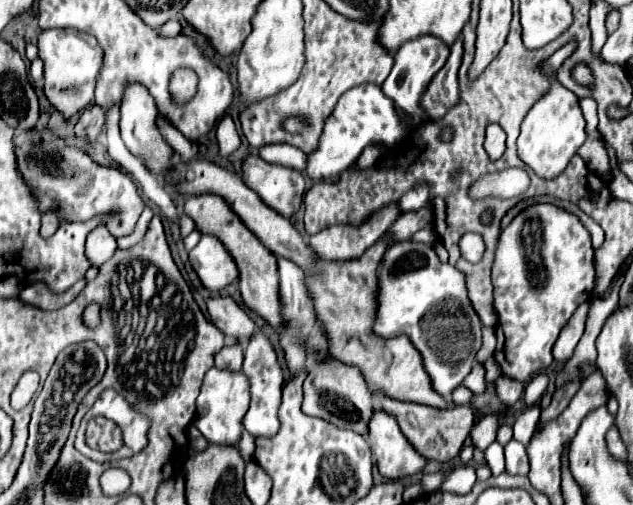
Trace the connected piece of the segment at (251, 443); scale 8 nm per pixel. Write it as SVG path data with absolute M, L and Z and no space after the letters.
M243 431L241 433L241 441L237 443L241 453L243 453L243 459L245 461L251 461L253 459L253 447L255 447L255 437L249 435L249 431Z

